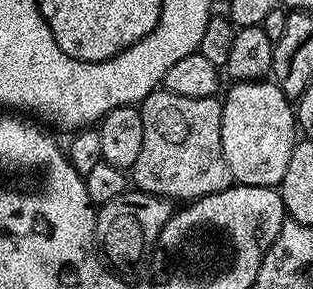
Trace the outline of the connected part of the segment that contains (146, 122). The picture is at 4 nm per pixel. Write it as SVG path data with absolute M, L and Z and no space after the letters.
M160 88L141 103L139 111L143 125L141 156L137 156L137 164L129 172L134 189L168 200L180 198L180 203L187 204L232 185L221 148L223 104L218 97L193 100Z

